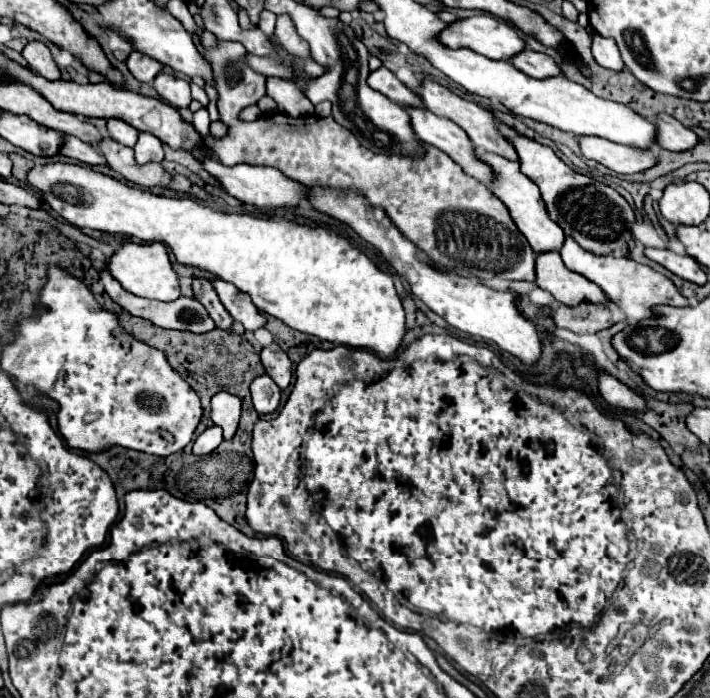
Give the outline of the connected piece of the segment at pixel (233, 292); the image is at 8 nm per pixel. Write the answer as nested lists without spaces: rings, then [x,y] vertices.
[[[211,279],[211,283],[213,283],[221,303],[225,305],[225,309],[231,313],[231,317],[235,321],[243,323],[245,329],[255,331],[265,325],[265,315],[261,315],[261,311],[253,305],[253,301],[251,301],[251,297],[247,297],[247,293],[241,293],[237,287],[233,287],[221,279]]]

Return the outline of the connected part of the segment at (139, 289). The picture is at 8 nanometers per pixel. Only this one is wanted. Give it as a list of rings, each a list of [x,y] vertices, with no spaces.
[[[125,243],[115,255],[109,259],[109,273],[129,291],[137,297],[157,299],[157,301],[175,301],[181,297],[179,291],[179,275],[171,267],[167,247],[161,243],[151,245],[137,245],[137,243]]]

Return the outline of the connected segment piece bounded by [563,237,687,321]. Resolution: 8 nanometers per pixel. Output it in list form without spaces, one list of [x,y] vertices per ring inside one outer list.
[[[565,237],[563,243],[563,263],[575,271],[593,281],[611,303],[615,303],[627,319],[649,319],[653,317],[653,307],[657,305],[673,305],[673,307],[685,307],[687,299],[679,293],[679,289],[661,273],[653,271],[647,265],[639,265],[631,259],[613,259],[613,257],[597,257],[585,249],[581,249],[571,237]]]

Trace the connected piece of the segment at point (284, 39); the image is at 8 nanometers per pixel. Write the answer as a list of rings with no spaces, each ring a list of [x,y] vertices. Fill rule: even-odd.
[[[279,15],[277,17],[277,27],[275,27],[275,39],[279,41],[279,45],[293,57],[309,57],[309,47],[307,43],[297,35],[293,23],[289,17]]]

